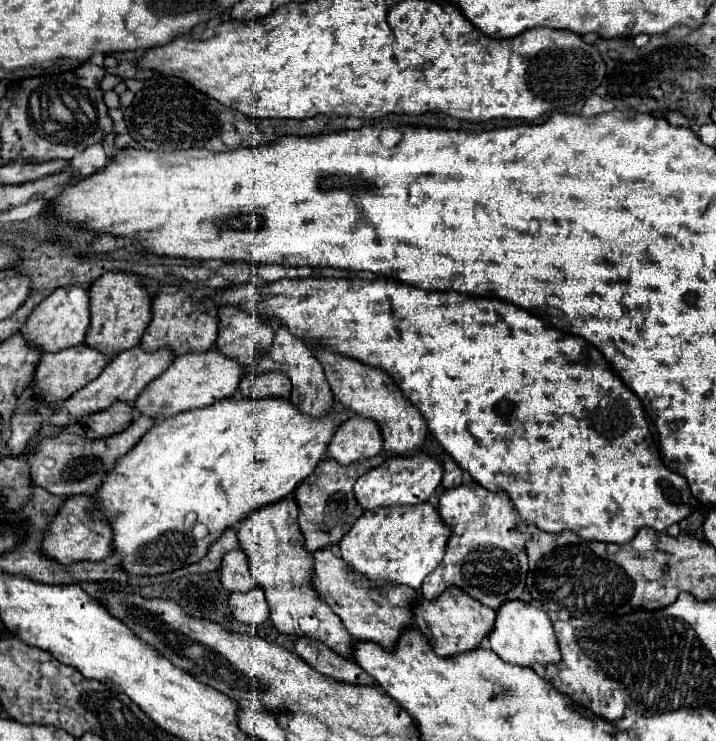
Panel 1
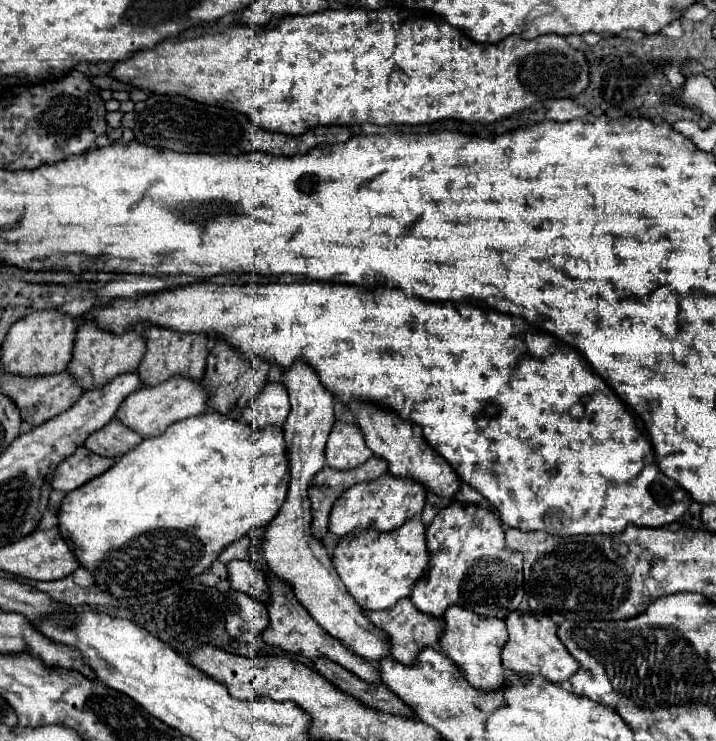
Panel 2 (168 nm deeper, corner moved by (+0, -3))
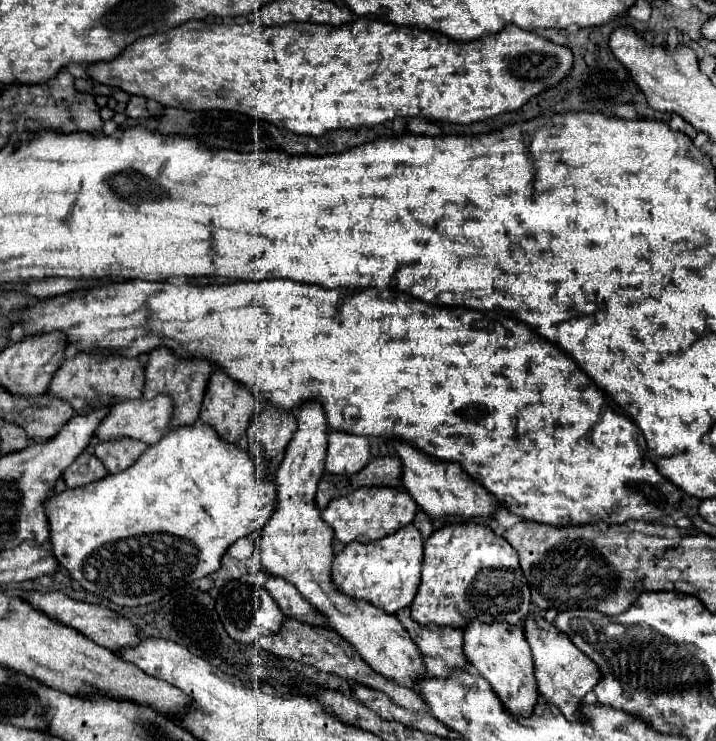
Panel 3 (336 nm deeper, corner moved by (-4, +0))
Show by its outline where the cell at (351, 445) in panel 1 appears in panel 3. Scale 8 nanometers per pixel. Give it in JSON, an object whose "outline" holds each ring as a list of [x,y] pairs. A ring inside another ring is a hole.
{"outline":[[[346,432],[328,434],[326,452],[326,474],[346,474],[352,476],[362,470],[370,460],[368,440],[362,436],[352,436]]]}

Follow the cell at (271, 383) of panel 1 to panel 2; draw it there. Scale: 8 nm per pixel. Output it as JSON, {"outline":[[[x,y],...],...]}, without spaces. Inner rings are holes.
{"outline":[[[268,383],[262,387],[256,399],[244,407],[242,419],[252,427],[264,427],[272,423],[282,425],[288,413],[290,413],[290,403],[284,383]]]}

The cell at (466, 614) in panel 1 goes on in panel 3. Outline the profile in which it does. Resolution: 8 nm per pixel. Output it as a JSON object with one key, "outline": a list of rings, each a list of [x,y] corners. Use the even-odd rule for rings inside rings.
{"outline":[[[470,622],[464,630],[464,654],[468,662],[478,670],[478,674],[490,682],[492,690],[498,694],[510,714],[528,718],[534,712],[540,694],[534,678],[534,660],[530,654],[530,646],[520,626],[512,626],[506,622]]]}

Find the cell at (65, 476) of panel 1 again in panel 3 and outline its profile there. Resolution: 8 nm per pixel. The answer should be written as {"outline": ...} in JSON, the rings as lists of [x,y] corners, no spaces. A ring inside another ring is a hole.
{"outline":[[[80,454],[72,466],[68,466],[64,470],[64,480],[68,488],[78,488],[78,486],[86,486],[92,484],[96,480],[102,480],[108,474],[108,470],[104,468],[104,464],[94,456],[94,454]]]}

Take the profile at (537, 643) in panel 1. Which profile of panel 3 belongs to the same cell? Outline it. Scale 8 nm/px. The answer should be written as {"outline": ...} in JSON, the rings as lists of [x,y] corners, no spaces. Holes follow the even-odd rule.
{"outline":[[[530,616],[530,618],[526,618],[524,632],[526,632],[528,644],[532,648],[532,656],[534,656],[534,676],[538,678],[540,696],[548,704],[558,706],[568,720],[584,722],[584,718],[580,714],[580,706],[584,704],[586,694],[590,690],[594,690],[594,686],[602,678],[598,666],[572,644],[572,640],[568,638],[568,634],[556,630],[542,616]]]}

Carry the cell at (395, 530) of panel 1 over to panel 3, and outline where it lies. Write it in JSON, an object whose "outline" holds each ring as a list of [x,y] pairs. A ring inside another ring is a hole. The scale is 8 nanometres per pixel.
{"outline":[[[408,524],[394,534],[380,538],[378,542],[346,544],[344,550],[334,556],[330,576],[334,580],[334,586],[340,588],[342,594],[354,600],[366,600],[394,614],[412,604],[420,586],[422,560],[424,560],[422,536],[414,524]]]}

